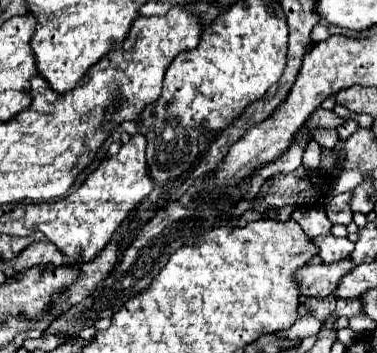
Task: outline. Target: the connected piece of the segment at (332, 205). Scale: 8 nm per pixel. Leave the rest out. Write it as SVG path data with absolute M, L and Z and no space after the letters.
M339 193L329 201L329 207L325 209L331 223L337 225L349 225L353 221L353 211L349 209L349 193Z

